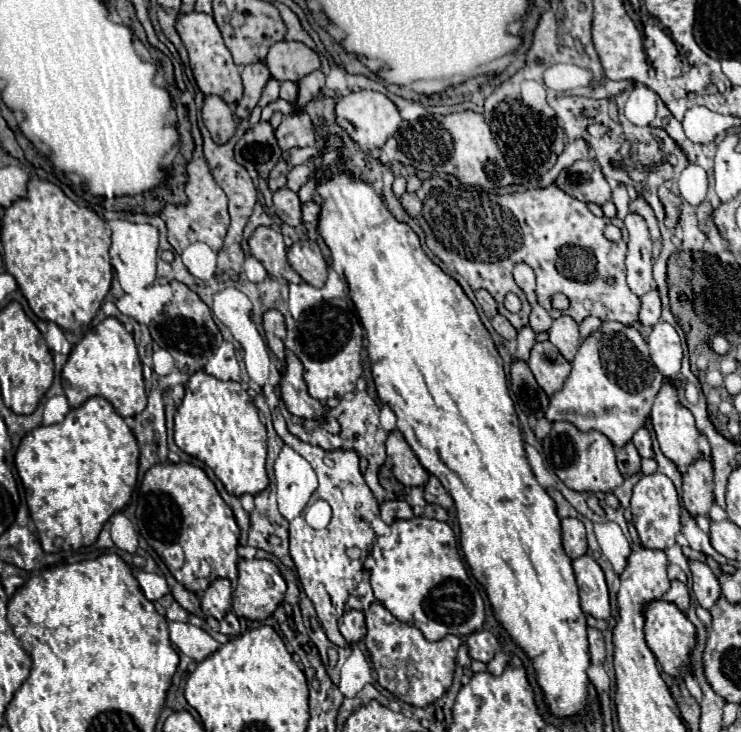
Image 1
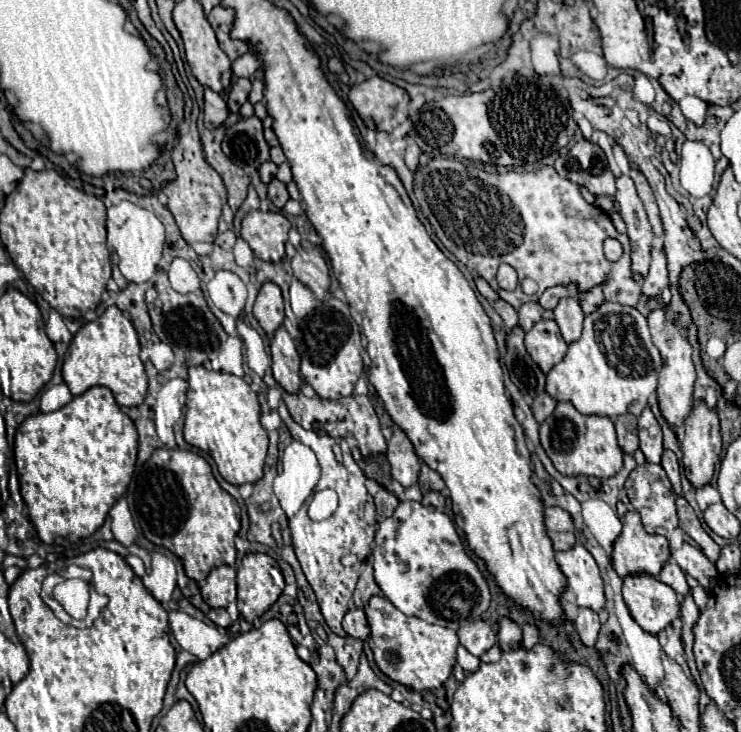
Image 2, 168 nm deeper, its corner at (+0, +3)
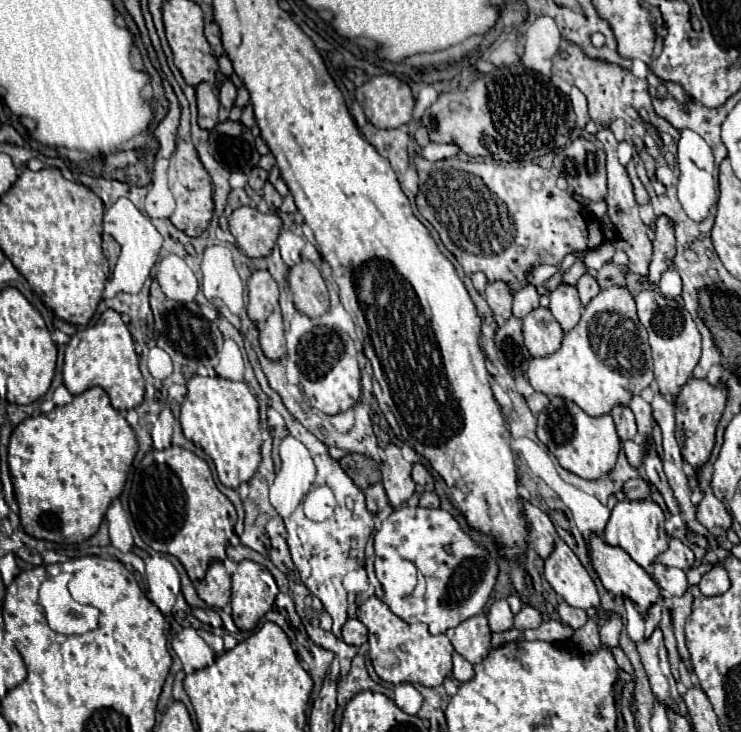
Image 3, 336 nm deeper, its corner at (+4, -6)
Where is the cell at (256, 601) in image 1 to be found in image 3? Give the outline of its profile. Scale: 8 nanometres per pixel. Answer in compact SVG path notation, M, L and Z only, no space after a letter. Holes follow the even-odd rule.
M244 560L232 574L231 585L230 604L236 626L240 630L254 630L278 594L274 576L266 566Z

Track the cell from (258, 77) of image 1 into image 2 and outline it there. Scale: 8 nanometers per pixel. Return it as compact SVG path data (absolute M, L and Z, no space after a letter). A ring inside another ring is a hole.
M234 79L232 91L230 91L230 99L228 99L230 111L238 111L238 109L248 101L250 89L252 89L250 79Z

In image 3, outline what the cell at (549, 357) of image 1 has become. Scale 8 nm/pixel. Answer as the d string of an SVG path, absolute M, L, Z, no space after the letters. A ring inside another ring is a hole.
M534 308L524 318L524 346L532 356L548 356L560 348L562 328L554 320L550 308Z

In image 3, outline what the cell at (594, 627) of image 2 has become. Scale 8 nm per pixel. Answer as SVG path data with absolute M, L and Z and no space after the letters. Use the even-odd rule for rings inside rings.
M566 602L558 604L558 614L560 614L562 622L570 624L574 630L578 630L580 626L584 626L586 620L588 620L588 616L586 616L586 612L582 608L572 608Z

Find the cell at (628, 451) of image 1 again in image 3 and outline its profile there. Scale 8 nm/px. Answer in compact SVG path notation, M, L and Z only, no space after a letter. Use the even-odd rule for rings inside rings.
M616 404L610 412L614 416L614 422L616 422L616 430L618 430L618 436L622 440L632 440L636 438L636 420L634 420L634 414L632 410L626 406L626 404Z

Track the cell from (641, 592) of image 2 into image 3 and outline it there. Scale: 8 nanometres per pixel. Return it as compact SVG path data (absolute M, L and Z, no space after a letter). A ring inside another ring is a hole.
M590 534L588 556L590 556L592 568L594 568L596 574L600 576L604 588L610 590L610 592L616 594L616 596L630 598L630 600L638 606L638 612L640 612L642 616L646 614L646 608L660 598L660 588L656 586L656 582L654 582L654 580L648 576L648 572L646 572L642 566L638 566L620 546L612 546L612 544L604 542L602 536Z

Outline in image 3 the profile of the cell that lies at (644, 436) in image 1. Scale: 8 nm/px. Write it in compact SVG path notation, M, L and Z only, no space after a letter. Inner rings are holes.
M632 396L630 410L636 416L638 430L648 430L648 434L652 434L652 408L650 408L650 404L642 396Z

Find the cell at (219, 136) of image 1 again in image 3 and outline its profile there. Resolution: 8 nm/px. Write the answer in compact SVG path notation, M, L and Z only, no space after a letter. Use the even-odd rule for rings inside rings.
M200 82L196 86L196 100L198 100L198 124L210 130L218 122L218 96L212 84Z

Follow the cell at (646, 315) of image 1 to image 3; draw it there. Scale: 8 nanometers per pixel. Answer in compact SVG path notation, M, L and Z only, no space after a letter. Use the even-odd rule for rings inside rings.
M658 216L656 218L656 228L654 228L654 258L650 264L650 274L648 280L652 284L658 284L660 276L664 270L670 268L672 258L676 254L676 238L674 238L674 226L668 216Z

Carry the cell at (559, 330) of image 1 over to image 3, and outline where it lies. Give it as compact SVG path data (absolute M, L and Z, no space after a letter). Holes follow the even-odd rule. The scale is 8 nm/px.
M560 284L556 290L550 294L550 310L554 318L562 324L562 330L568 332L576 322L580 320L582 314L582 302L578 298L576 286L570 284Z

